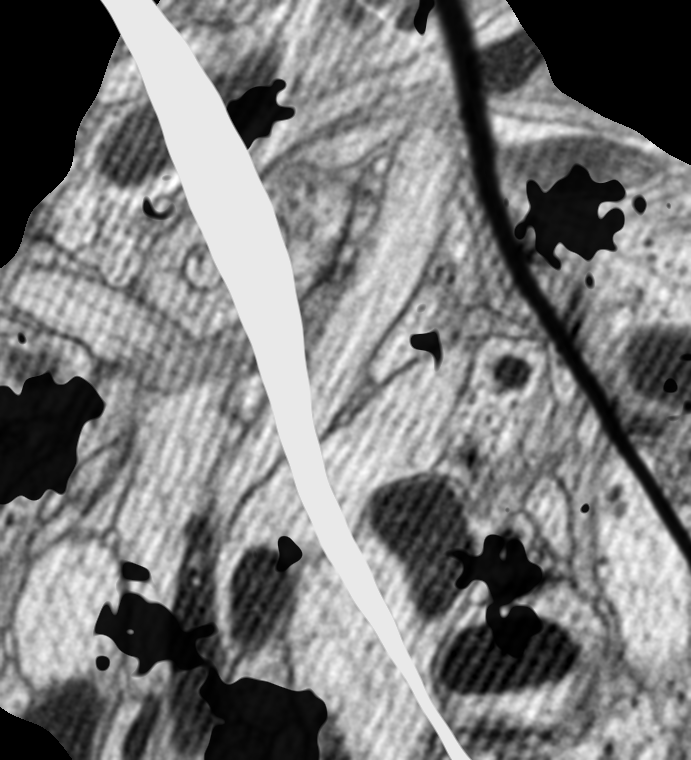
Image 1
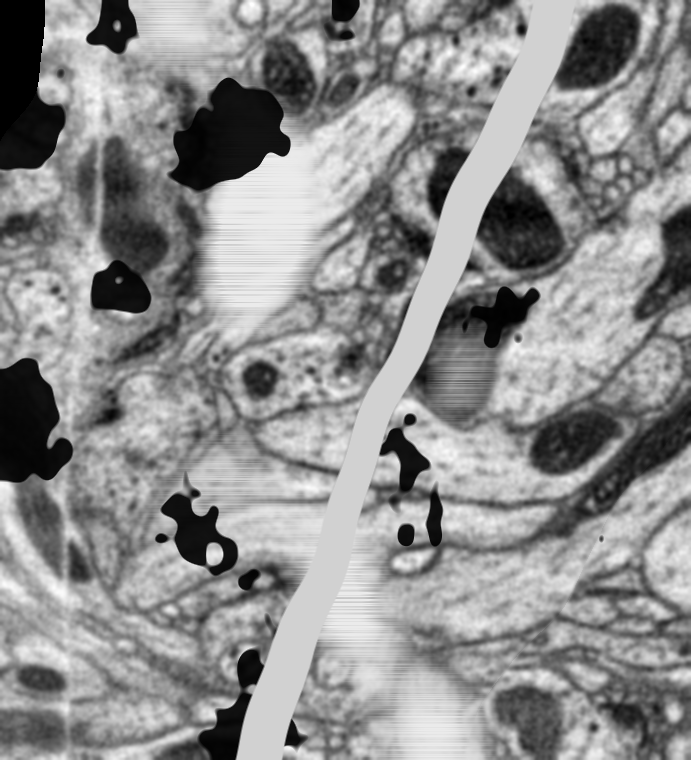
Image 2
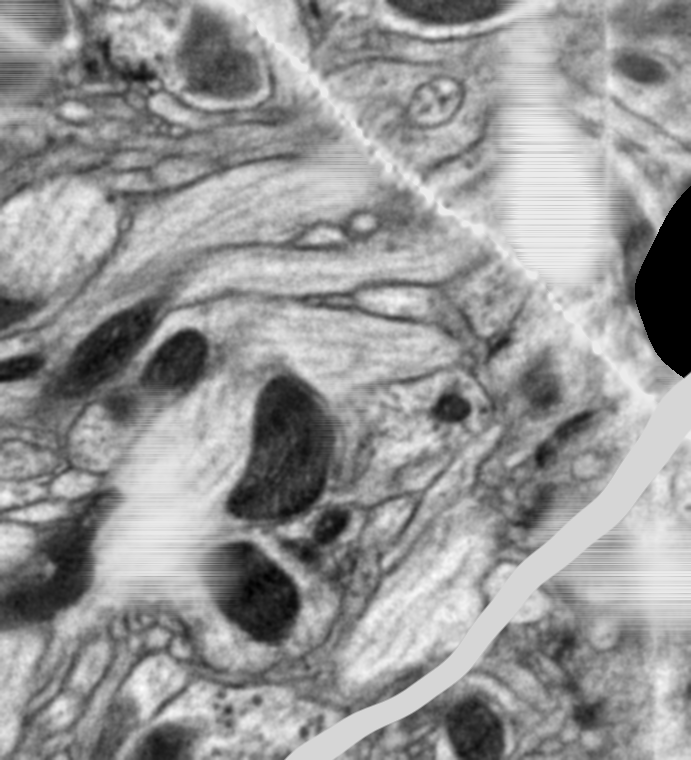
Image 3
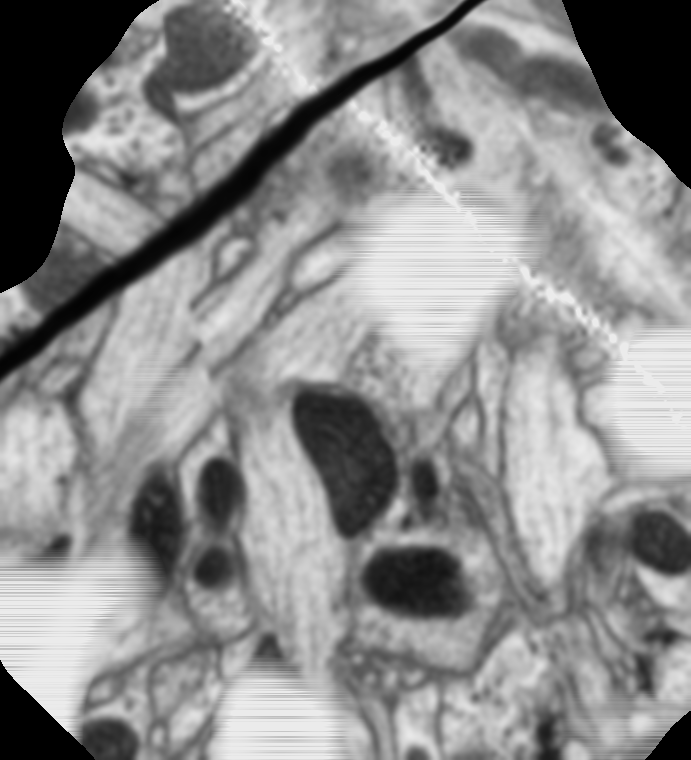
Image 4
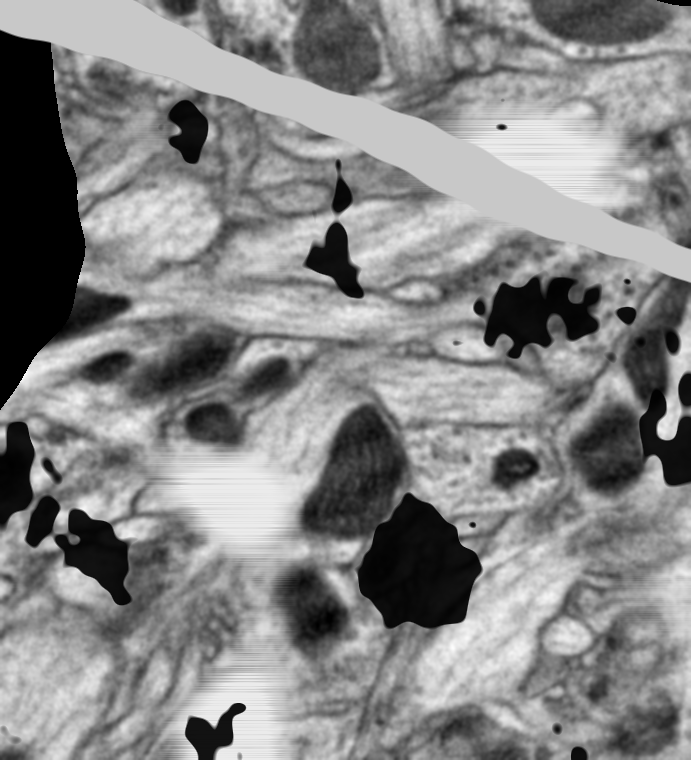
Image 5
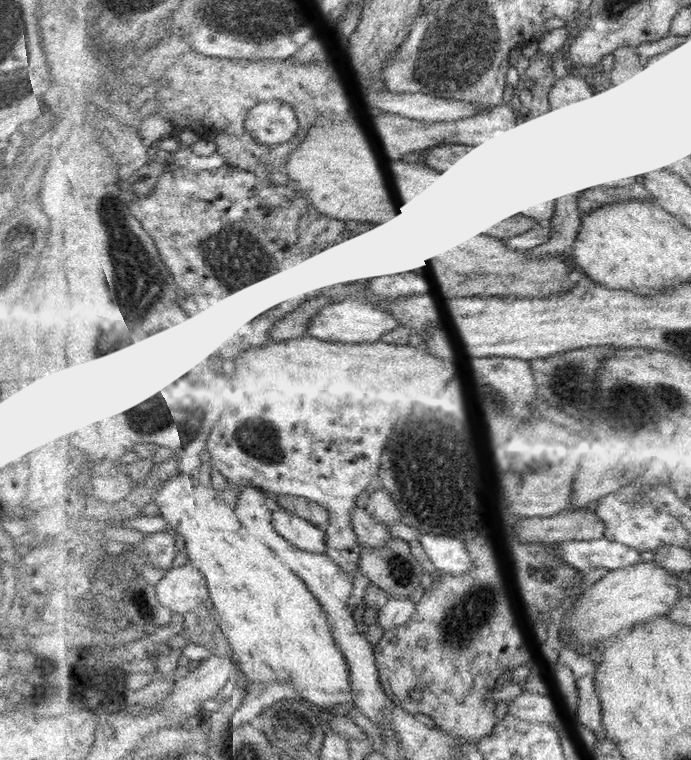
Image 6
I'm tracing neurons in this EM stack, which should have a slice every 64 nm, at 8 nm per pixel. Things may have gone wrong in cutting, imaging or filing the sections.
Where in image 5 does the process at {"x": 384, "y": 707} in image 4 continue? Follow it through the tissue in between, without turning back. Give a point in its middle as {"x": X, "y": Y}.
{"x": 189, "y": 679}

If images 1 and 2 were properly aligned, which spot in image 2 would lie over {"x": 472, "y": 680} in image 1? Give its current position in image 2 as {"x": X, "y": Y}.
{"x": 544, "y": 229}

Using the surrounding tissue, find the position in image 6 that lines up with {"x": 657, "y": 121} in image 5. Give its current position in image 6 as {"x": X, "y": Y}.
{"x": 181, "y": 118}

